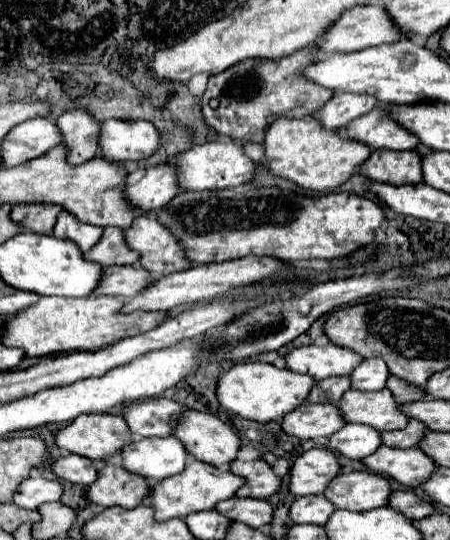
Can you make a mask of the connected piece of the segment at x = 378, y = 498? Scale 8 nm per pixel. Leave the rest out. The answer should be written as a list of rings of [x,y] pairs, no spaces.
[[[373,472],[339,474],[325,488],[325,498],[329,502],[335,502],[335,508],[357,512],[385,506],[389,494],[391,494],[389,480]]]

